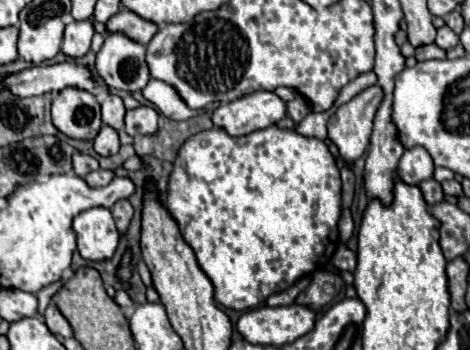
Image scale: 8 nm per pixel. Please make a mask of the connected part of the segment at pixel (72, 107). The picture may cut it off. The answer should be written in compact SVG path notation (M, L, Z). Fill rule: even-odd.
M64 88L52 100L52 122L70 138L94 140L102 128L100 104L86 90Z

